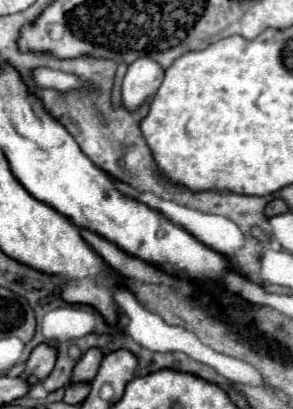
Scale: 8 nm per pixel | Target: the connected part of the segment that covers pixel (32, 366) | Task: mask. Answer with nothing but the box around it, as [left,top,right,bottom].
[19,345,57,387]

